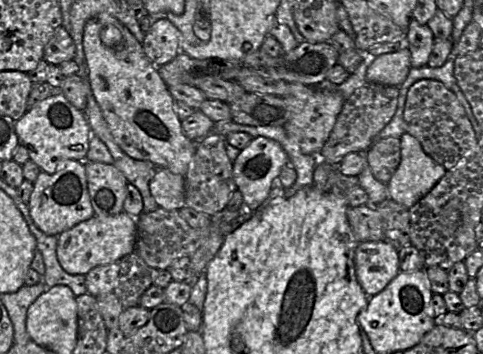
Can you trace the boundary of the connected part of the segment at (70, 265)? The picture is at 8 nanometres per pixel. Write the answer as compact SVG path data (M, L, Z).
M125 211L113 216L93 215L58 235L57 259L69 274L86 275L96 266L118 262L136 250L136 219Z

